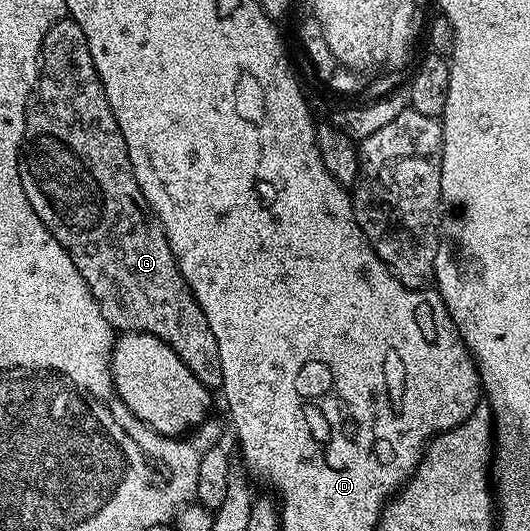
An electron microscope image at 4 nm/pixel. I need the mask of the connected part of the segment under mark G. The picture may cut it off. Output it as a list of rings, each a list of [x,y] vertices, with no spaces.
[[[69,17],[56,18],[45,33],[45,41],[39,54],[39,78],[35,80],[35,89],[31,92],[31,98],[27,105],[24,139],[19,157],[19,171],[23,192],[29,201],[29,205],[37,213],[37,217],[41,217],[44,225],[51,230],[51,236],[71,254],[73,265],[87,283],[92,297],[95,298],[101,309],[101,317],[105,317],[107,324],[119,333],[144,331],[161,341],[165,341],[175,350],[177,357],[181,357],[181,361],[185,361],[185,365],[189,365],[191,372],[208,389],[222,388],[221,357],[217,349],[217,337],[213,337],[213,329],[209,329],[209,321],[205,321],[205,313],[201,309],[201,305],[197,305],[185,277],[179,272],[179,266],[169,249],[169,241],[165,237],[163,227],[159,224],[159,220],[151,214],[147,202],[143,200],[141,185],[137,185],[137,177],[133,173],[133,165],[129,161],[125,137],[121,137],[121,129],[113,117],[113,109],[109,109],[109,101],[105,97],[105,89],[101,85],[97,69],[93,65],[93,57],[89,53],[85,33],[81,33],[81,25],[77,25]]]

